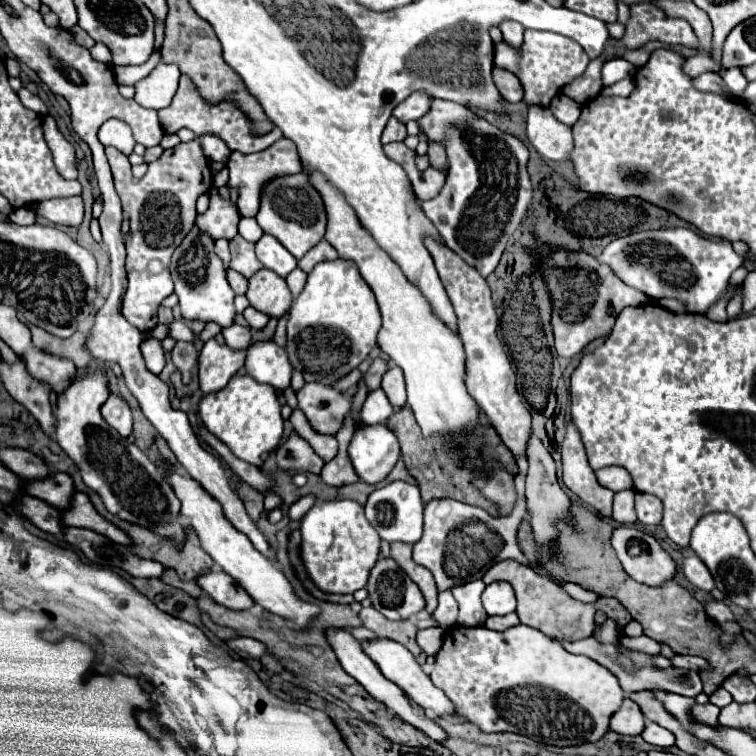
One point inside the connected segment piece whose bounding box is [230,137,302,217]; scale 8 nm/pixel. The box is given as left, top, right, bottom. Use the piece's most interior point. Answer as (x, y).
(250, 173)

